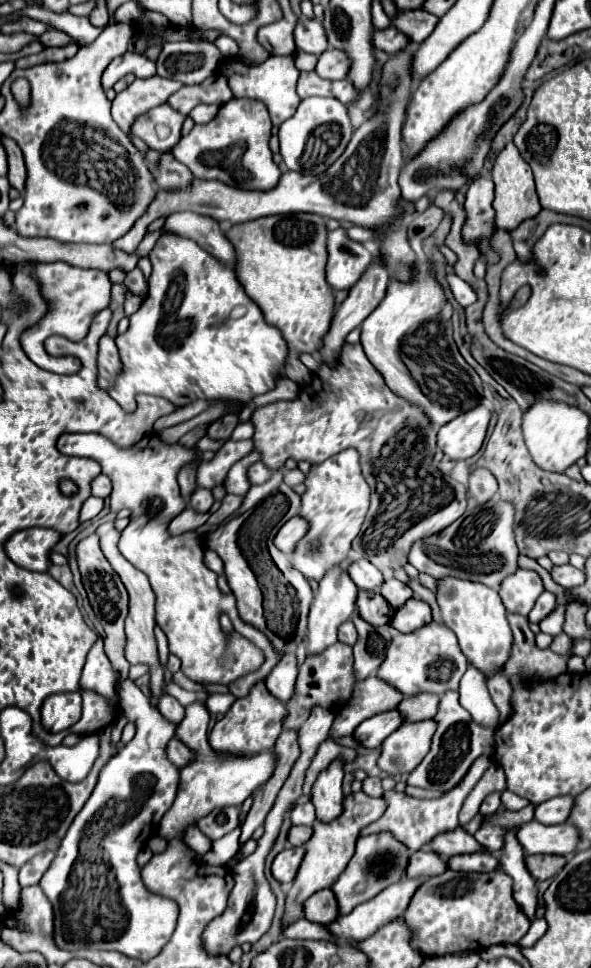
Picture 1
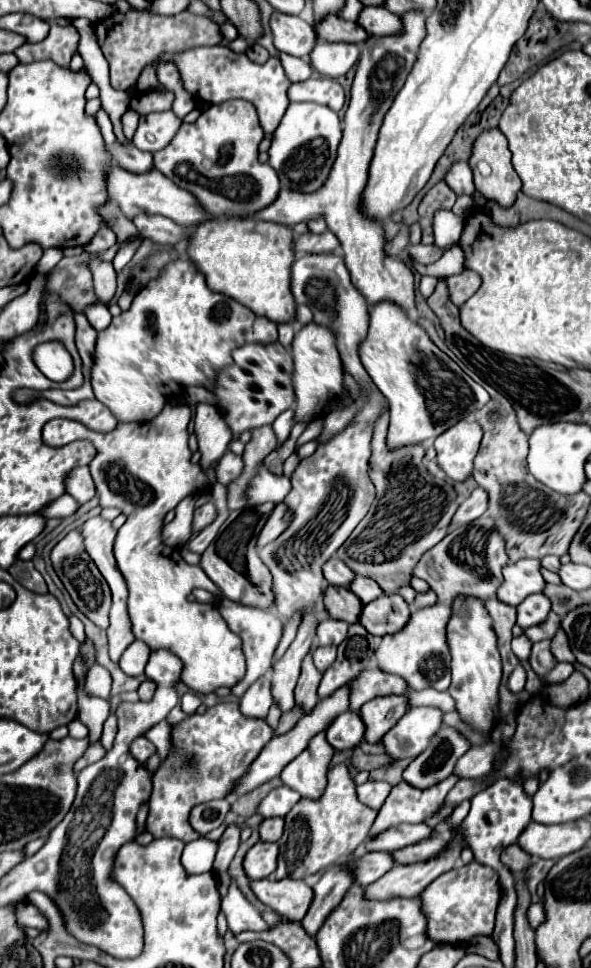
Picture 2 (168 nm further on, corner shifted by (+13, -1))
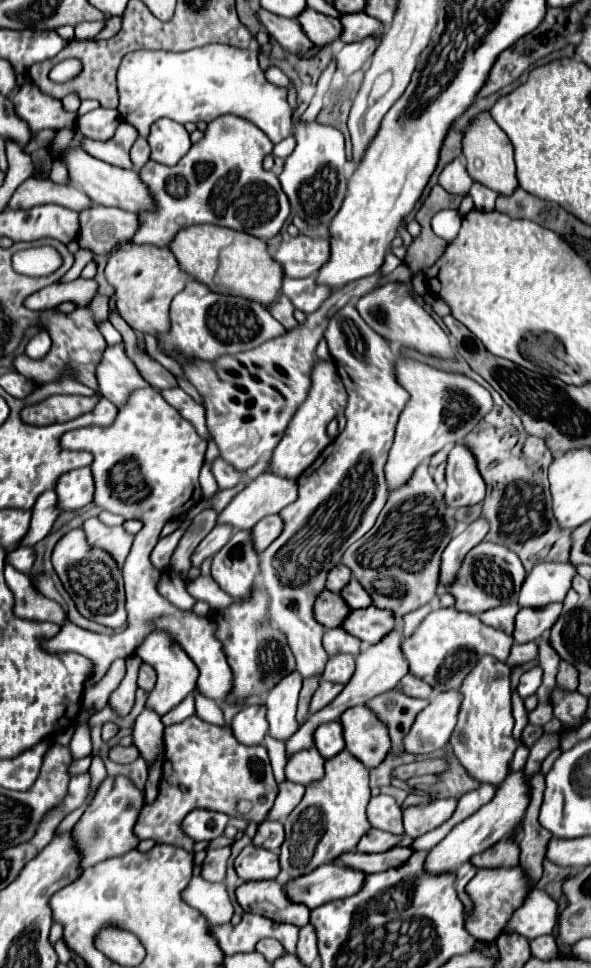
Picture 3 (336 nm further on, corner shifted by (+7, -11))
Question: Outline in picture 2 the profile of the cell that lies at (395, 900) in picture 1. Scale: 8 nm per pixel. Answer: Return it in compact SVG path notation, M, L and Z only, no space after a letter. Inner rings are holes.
M460 839L450 841L446 853L430 859L426 863L414 865L396 865L390 873L380 877L378 881L364 887L366 899L388 899L388 897L414 897L422 893L438 875L450 871L456 865L460 849L464 843Z

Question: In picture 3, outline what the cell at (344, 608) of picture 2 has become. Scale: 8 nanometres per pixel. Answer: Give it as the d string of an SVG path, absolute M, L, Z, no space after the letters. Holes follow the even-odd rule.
M322 591L320 597L316 597L316 607L314 607L314 615L316 621L324 627L340 627L340 623L346 619L348 615L348 605L342 601L340 595L332 593L332 591Z

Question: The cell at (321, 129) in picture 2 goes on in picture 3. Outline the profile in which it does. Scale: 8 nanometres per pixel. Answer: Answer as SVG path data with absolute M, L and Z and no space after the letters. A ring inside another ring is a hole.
M302 123L296 125L296 149L286 159L284 171L280 175L280 183L284 193L290 199L290 207L294 215L304 219L308 225L330 225L334 215L340 211L340 205L346 195L346 153L344 153L344 135L320 123Z

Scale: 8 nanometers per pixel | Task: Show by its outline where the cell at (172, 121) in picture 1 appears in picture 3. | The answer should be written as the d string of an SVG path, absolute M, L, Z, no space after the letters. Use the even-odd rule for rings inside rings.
M160 119L152 125L148 143L152 149L150 157L162 165L176 165L192 147L190 133L184 129L184 125L170 119Z

